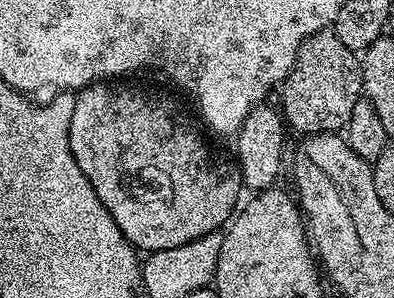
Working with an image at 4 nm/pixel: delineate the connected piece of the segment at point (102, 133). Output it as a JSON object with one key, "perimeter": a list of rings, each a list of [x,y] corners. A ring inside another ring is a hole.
{"perimeter":[[[97,81],[93,85],[86,85],[84,89],[78,90],[74,94],[75,106],[73,107],[73,119],[69,123],[69,147],[73,151],[73,159],[77,167],[93,183],[93,191],[97,191],[97,199],[113,215],[117,227],[125,235],[125,239],[130,245],[135,246],[136,250],[146,251],[148,254],[161,251],[165,248],[181,247],[182,244],[189,243],[191,240],[200,239],[202,236],[209,235],[222,230],[224,226],[232,220],[236,212],[237,204],[235,200],[239,197],[241,190],[241,178],[238,168],[227,165],[218,165],[211,158],[211,149],[203,142],[203,137],[191,126],[191,121],[179,110],[179,105],[171,97],[166,97],[163,93],[158,93],[155,89],[142,89],[139,85],[123,85],[127,83],[108,83]]]}

